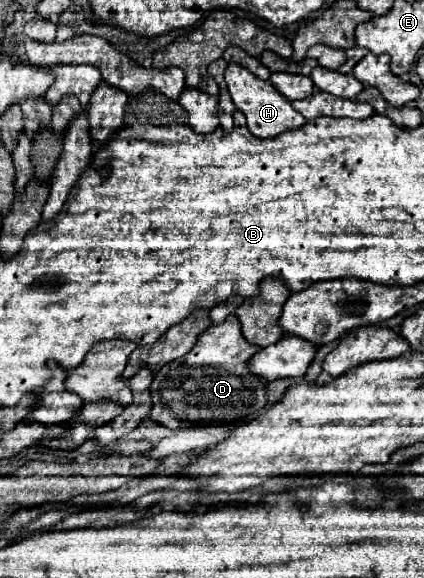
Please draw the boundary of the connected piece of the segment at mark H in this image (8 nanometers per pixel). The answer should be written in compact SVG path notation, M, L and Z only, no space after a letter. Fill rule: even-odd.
M229 64L225 70L225 82L227 82L227 88L231 92L233 104L245 114L247 126L249 126L253 136L257 136L261 140L277 138L285 130L293 130L293 128L299 128L305 124L305 118L291 106L291 102L283 94L279 94L271 86L269 80L259 80L255 74L245 70L243 66Z

